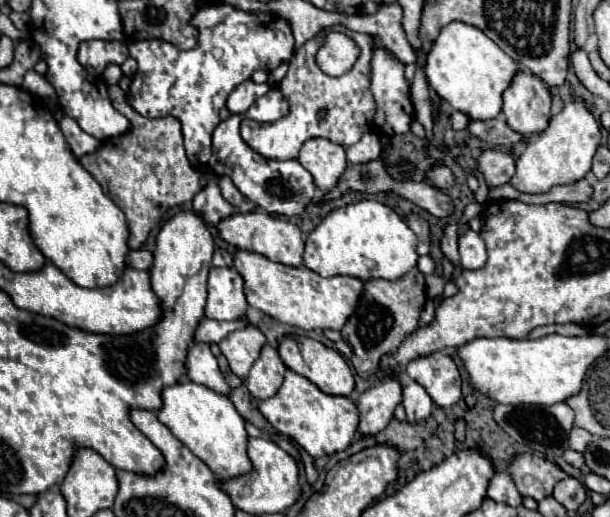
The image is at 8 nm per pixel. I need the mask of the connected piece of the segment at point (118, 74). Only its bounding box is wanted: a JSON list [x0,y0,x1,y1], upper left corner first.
[104,65,124,85]

